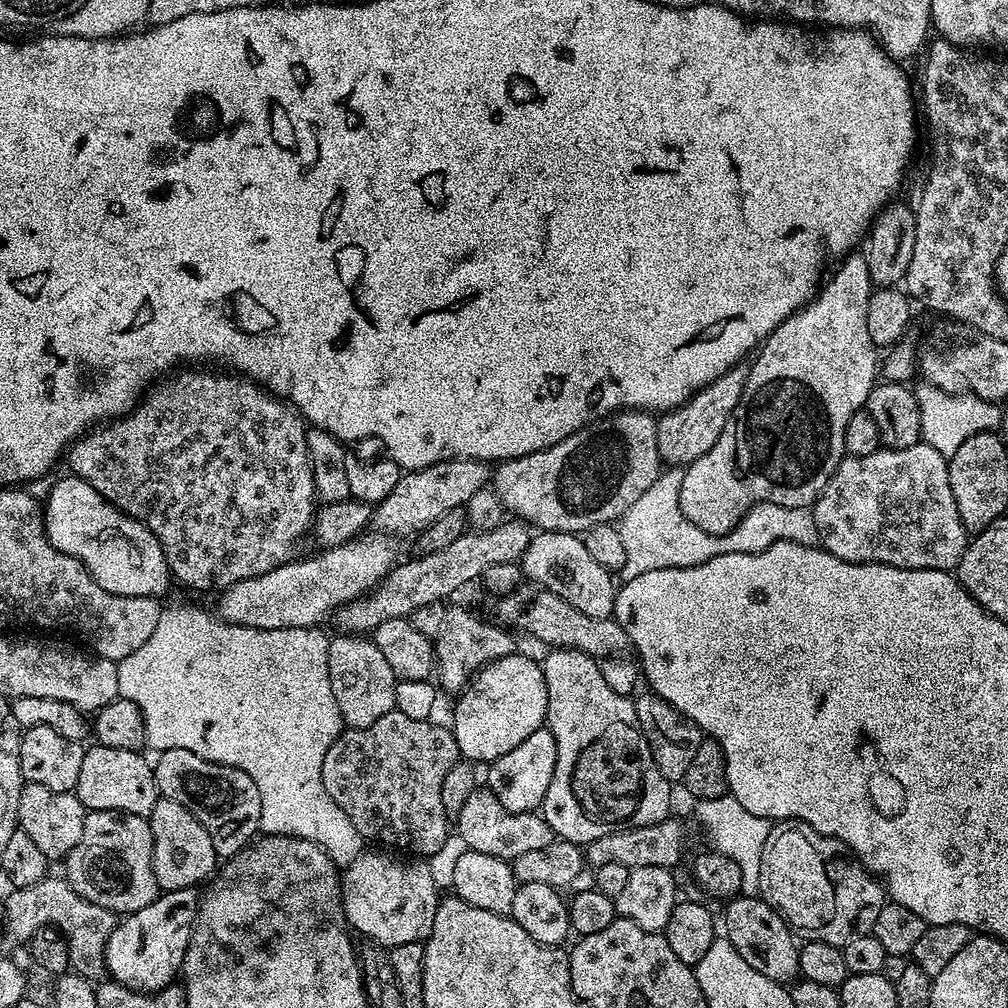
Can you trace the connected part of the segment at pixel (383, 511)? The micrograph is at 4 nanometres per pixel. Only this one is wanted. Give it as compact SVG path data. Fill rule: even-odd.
M453 458L405 471L398 486L394 486L394 490L390 490L390 494L386 494L386 498L382 498L382 502L371 509L371 527L380 534L397 532L400 536L410 536L442 518L442 514L455 508L464 508L470 498L478 494L478 490L489 487L489 484L490 468L482 460Z

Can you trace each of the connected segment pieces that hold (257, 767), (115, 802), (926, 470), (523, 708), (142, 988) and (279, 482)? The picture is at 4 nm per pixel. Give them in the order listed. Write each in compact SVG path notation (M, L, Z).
M176 604L176 605L174 605L174 606L173 606L173 608L168 608L168 607L165 607L165 608L164 608L164 609L163 609L163 611L161 611L161 614L160 614L160 617L159 617L159 618L158 618L158 626L154 626L154 630L153 630L153 631L152 631L152 632L151 632L151 634L150 634L150 635L149 635L149 636L148 636L148 637L147 637L147 638L146 638L146 642L145 642L145 643L144 643L144 644L143 644L143 646L138 646L138 650L134 650L134 654L130 654L130 655L129 655L129 656L128 656L128 657L126 657L126 658L125 658L125 659L124 659L124 660L121 660L121 661L119 661L119 663L117 663L117 665L116 665L116 669L117 669L117 670L118 670L118 690L119 690L119 691L120 691L120 695L119 695L119 699L121 699L121 700L129 700L129 701L130 701L130 702L134 702L134 706L138 706L138 710L139 710L139 711L140 711L140 713L141 713L141 714L142 714L142 718L143 718L143 719L144 719L144 743L145 743L145 745L147 745L147 747L148 747L148 748L149 748L149 749L150 749L150 748L151 748L151 747L152 747L152 748L153 748L153 750L154 750L154 751L153 751L153 753L156 753L156 754L159 754L159 753L161 753L161 752L165 752L165 751L166 751L166 750L190 750L190 754L198 754L198 758L206 758L206 759L207 759L207 760L209 760L209 761L210 761L210 762L218 762L218 763L219 763L219 764L221 764L221 765L222 765L222 766L234 766L234 767L235 767L235 768L237 768L237 769L238 769L238 770L242 770L242 774L250 774L250 778L254 778L254 786L258 786L258 798L262 798L262 814L261 814L261 815L260 815L260 826L261 826L261 829L263 829L263 831L264 831L264 832L265 832L265 833L267 833L267 835L270 835L270 836L301 836L301 838L303 838L303 839L304 839L304 840L309 840L309 841L310 841L310 842L314 842L314 843L315 843L315 844L317 844L317 845L318 845L318 847L320 847L320 848L321 848L321 849L322 849L322 850L323 850L323 851L324 851L324 853L325 853L325 854L326 854L326 855L327 855L327 856L328 856L328 859L329 859L329 860L331 860L331 861L332 861L332 863L333 863L333 864L335 864L335 865L336 865L336 867L337 867L337 869L340 869L340 870L343 870L343 869L345 869L345 868L346 868L346 867L347 867L347 866L348 866L348 864L350 864L350 863L352 863L352 862L354 862L354 860L355 860L355 859L356 859L356 858L358 858L358 856L359 856L359 855L360 855L360 853L361 853L361 852L363 852L363 851L365 851L365 848L366 848L366 841L365 841L365 839L364 839L364 836L363 836L363 835L362 835L362 834L358 834L358 830L354 830L354 822L350 822L350 818L346 818L346 814L345 814L345 812L343 812L343 811L342 811L342 810L341 810L341 809L340 809L340 807L339 807L339 806L338 806L338 802L334 802L334 798L330 798L330 794L326 794L326 786L325 786L325 785L324 785L324 783L323 783L323 782L322 782L322 758L326 758L326 750L330 750L330 746L331 746L331 745L332 745L332 744L333 744L333 742L335 742L335 741L336 741L336 740L337 740L337 738L339 738L339 737L340 737L340 733L341 733L341 731L342 731L342 721L341 721L341 719L340 719L340 711L339 711L339 710L338 710L338 702L334 702L334 690L330 690L330 670L329 670L329 669L328 669L328 641L329 641L329 639L330 639L330 636L329 636L329 633L327 633L327 634L326 634L326 633L324 633L324 632L320 632L320 631L324 631L324 630L321 630L321 629L320 629L320 628L319 628L319 627L315 627L315 628L283 628L283 629L282 629L282 630L258 630L258 629L257 629L257 628L250 628L250 627L248 627L248 626L238 626L238 625L237 625L237 624L228 624L228 623L226 623L226 622L225 622L225 621L224 621L224 620L222 620L222 619L220 619L220 617L219 617L219 615L216 615L216 614L212 614L212 616L210 616L210 615L209 615L209 614L208 614L208 613L206 613L206 612L203 612L203 610L202 610L202 609L200 609L200 608L190 608L190 607L189 607L189 606L188 606L188 605L186 605L186 604Z
M92 746L82 758L82 771L78 773L76 797L84 803L85 809L93 812L118 812L130 816L148 817L154 810L158 799L156 774L151 763L143 760L140 752L114 750L110 746Z
M923 442L906 450L881 446L874 454L845 455L811 509L814 526L818 526L820 535L819 547L855 564L885 564L910 570L952 572L970 539L970 533L964 529L958 514L958 502L954 502L954 490L950 490L947 459Z
M513 654L486 664L471 684L459 693L456 709L452 712L450 727L460 756L469 762L497 760L502 754L510 754L518 742L530 738L548 715L548 695L543 667L528 656Z
M196 888L161 891L150 906L127 913L117 923L104 947L107 975L135 992L157 992L177 979L184 967L184 955L192 937L198 911Z
M208 370L212 372L180 372L169 375L153 383L145 391L136 407L118 420L109 420L75 440L66 453L66 461L73 473L87 484L94 486L102 498L106 498L115 508L133 516L140 524L145 524L158 538L168 563L169 573L176 576L188 588L196 592L212 592L234 586L246 578L254 578L287 564L297 555L296 547L304 535L309 535L313 527L313 517L318 511L316 483L312 473L312 463L308 453L308 433L306 421L291 404L273 396L267 388L243 374L233 374L228 370Z

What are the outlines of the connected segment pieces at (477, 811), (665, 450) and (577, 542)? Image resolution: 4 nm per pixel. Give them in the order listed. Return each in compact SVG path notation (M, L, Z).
M478 786L470 798L462 805L462 814L454 817L454 832L461 836L469 850L490 854L494 858L502 858L509 862L516 860L518 854L527 854L529 850L542 850L542 846L550 846L554 839L552 828L544 820L543 815L536 812L511 812L494 798L494 794L487 787Z
M747 367L732 368L705 388L699 388L685 404L663 413L657 419L658 454L665 465L693 464L698 458L702 458L702 454L706 454L706 450L710 450L710 446L714 446L714 442L718 442L718 434L726 430L726 422L730 422L730 414L734 414L734 406L738 406L742 398L747 377Z
M537 531L518 564L519 567L524 567L524 572L533 580L529 580L533 585L539 586L543 591L558 594L558 598L566 598L574 610L582 610L582 614L590 614L590 618L612 616L617 590L617 585L612 584L613 573L607 572L586 551L583 539L577 533Z

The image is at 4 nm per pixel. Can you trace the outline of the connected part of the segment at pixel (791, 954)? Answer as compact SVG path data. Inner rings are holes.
M756 894L733 896L723 908L722 932L734 950L738 950L758 974L766 974L775 984L791 985L800 976L800 944L787 922Z

